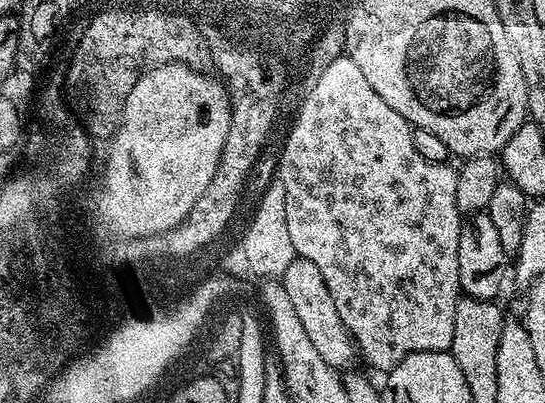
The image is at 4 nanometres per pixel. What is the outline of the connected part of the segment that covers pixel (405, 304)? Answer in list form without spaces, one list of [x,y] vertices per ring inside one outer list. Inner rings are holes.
[[[346,53],[327,66],[319,84],[311,89],[303,112],[299,113],[296,130],[291,131],[291,143],[288,143],[287,155],[284,157],[284,171],[278,176],[282,189],[286,189],[286,226],[290,232],[290,241],[294,241],[294,249],[299,258],[312,262],[322,273],[322,281],[326,281],[326,289],[330,289],[330,298],[334,301],[334,309],[342,319],[342,325],[352,334],[356,350],[376,371],[387,373],[393,371],[410,353],[423,351],[451,352],[454,341],[454,309],[462,298],[460,274],[458,273],[458,241],[462,216],[458,209],[457,168],[448,163],[431,163],[414,149],[413,126],[402,117],[402,113],[394,113],[374,89],[370,89],[370,81],[354,65],[354,61]]]

